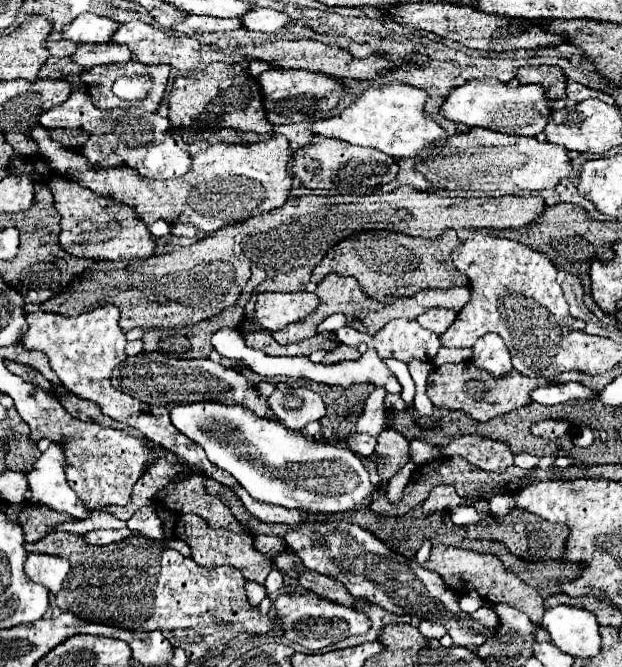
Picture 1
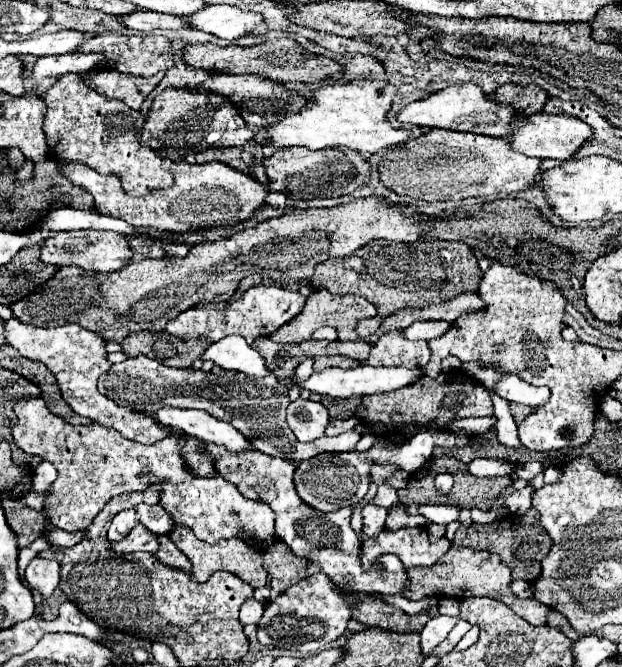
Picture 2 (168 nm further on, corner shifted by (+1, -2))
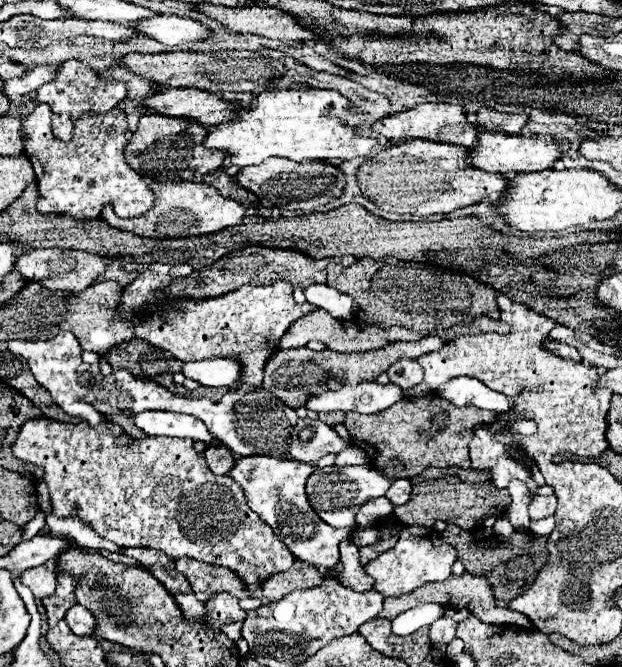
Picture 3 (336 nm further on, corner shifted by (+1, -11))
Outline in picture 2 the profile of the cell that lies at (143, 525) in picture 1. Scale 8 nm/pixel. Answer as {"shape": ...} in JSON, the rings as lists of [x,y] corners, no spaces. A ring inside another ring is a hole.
{"shape":[[[136,524],[132,528],[132,532],[120,540],[120,542],[114,542],[112,548],[116,552],[122,552],[122,554],[128,554],[128,552],[138,552],[138,550],[146,550],[146,552],[156,552],[160,548],[160,542],[158,542],[160,534],[156,532],[150,532],[144,524]]]}

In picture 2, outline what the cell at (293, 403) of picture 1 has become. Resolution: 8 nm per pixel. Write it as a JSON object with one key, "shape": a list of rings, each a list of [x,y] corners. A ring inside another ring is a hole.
{"shape":[[[298,398],[288,404],[286,422],[300,442],[308,442],[320,438],[330,420],[328,420],[328,410],[322,402]]]}

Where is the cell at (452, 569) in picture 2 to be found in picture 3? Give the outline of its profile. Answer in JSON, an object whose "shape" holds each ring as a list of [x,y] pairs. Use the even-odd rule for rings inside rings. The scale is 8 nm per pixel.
{"shape":[[[470,573],[464,575],[450,575],[444,583],[426,583],[424,587],[402,595],[402,597],[386,597],[384,599],[384,609],[380,611],[382,619],[396,619],[400,613],[414,609],[422,603],[438,603],[438,605],[448,605],[448,607],[456,607],[456,605],[466,605],[468,609],[472,609],[472,613],[482,621],[482,623],[492,623],[492,625],[516,625],[516,627],[524,627],[530,629],[532,623],[528,623],[528,619],[524,619],[524,615],[516,613],[516,611],[508,611],[508,609],[500,609],[494,605],[494,595],[492,589],[488,587],[488,581],[484,577],[474,577]]]}

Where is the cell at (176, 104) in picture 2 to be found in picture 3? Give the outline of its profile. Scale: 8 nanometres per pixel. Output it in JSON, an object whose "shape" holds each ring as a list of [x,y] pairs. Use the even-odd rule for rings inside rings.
{"shape":[[[142,115],[138,121],[138,129],[132,133],[130,143],[124,147],[126,163],[142,177],[150,177],[152,181],[186,181],[188,171],[192,173],[214,173],[222,165],[226,155],[220,151],[204,151],[204,127],[192,123],[190,119],[168,119],[162,115]]]}

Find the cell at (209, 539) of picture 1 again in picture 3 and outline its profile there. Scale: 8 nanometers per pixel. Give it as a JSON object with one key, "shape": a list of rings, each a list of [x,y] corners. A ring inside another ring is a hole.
{"shape":[[[178,559],[176,569],[190,581],[198,601],[206,603],[214,593],[230,593],[238,599],[250,597],[250,591],[244,589],[240,579],[224,567],[212,567],[206,563],[196,563],[194,559]]]}

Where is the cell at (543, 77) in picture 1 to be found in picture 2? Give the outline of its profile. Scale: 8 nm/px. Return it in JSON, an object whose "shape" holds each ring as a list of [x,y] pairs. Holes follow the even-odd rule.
{"shape":[[[502,84],[496,90],[496,102],[512,104],[518,112],[534,114],[548,102],[548,92],[536,84]]]}

